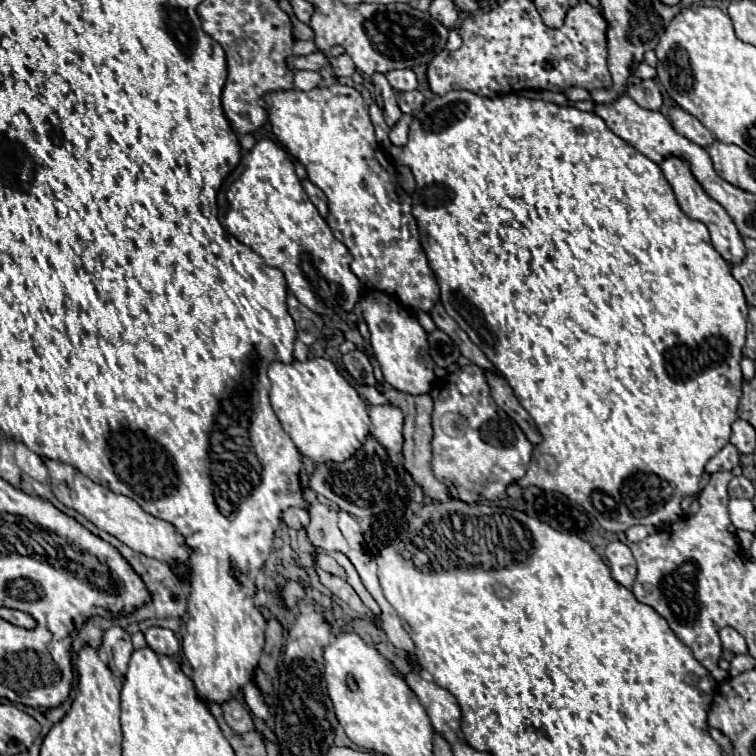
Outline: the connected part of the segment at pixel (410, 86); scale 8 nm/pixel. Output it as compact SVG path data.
M396 69L396 71L388 71L386 73L388 83L396 89L396 91L414 91L416 89L416 75L412 69Z

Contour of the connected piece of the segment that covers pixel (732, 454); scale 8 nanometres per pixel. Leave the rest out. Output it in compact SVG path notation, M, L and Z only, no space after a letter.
M726 445L722 451L718 451L706 465L706 473L716 473L716 471L732 471L734 467L738 467L738 459L740 453L736 451L734 445Z

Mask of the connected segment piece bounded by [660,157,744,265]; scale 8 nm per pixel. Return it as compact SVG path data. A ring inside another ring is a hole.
M668 157L668 159L664 159L664 161L660 163L660 167L662 167L662 173L664 173L664 177L668 179L670 187L674 189L674 195L676 195L676 199L678 199L678 203L680 203L680 209L682 209L690 219L702 221L702 223L708 227L708 231L710 231L712 247L714 247L728 263L736 265L736 261L740 261L740 257L744 257L744 241L742 241L742 237L740 237L740 233L738 233L734 221L730 219L730 215L728 215L714 199L710 199L710 197L704 193L704 189L702 189L700 183L694 179L694 175L692 175L690 167L686 165L686 161L682 161L682 159L678 159L678 157Z

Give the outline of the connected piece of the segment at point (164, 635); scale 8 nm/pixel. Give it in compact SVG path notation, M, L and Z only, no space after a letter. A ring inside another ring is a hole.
M148 627L146 633L146 643L156 651L156 653L162 653L162 655L176 655L180 651L180 641L178 637L174 635L174 631L166 629L166 627Z

